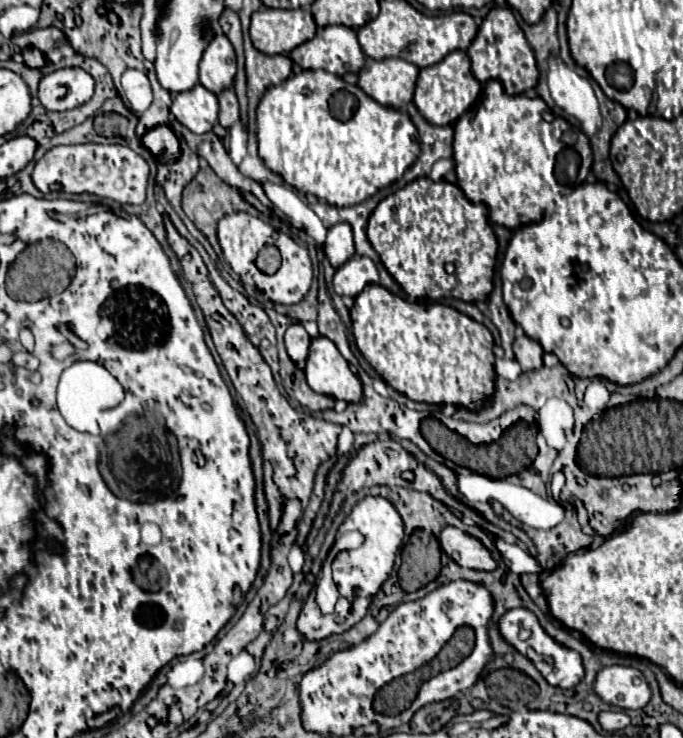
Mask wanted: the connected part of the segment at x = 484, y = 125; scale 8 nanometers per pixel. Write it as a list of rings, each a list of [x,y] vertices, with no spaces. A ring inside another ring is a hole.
[[[487,81],[481,97],[465,111],[465,115],[454,124],[453,159],[455,159],[455,173],[457,173],[457,185],[463,189],[467,199],[473,203],[487,205],[489,219],[497,225],[503,225],[507,229],[517,229],[529,223],[541,221],[545,207],[555,199],[555,195],[567,195],[575,189],[577,181],[579,185],[584,183],[591,172],[593,154],[589,138],[583,135],[579,129],[571,127],[565,119],[553,117],[551,109],[545,105],[541,97],[529,99],[525,95],[507,95],[499,81]],[[571,163],[571,169],[577,163],[577,173],[569,175],[567,165]],[[563,165],[563,175],[559,173],[559,167]]]

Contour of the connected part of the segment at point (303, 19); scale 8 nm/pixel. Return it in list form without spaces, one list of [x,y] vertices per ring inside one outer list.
[[[261,7],[251,15],[249,35],[253,47],[265,55],[291,53],[317,31],[313,15],[303,9]]]

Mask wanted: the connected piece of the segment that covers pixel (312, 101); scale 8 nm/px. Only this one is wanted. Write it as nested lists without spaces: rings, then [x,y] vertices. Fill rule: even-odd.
[[[301,71],[281,85],[267,89],[257,107],[257,139],[259,157],[267,169],[281,175],[285,183],[295,187],[299,193],[313,193],[335,207],[349,207],[365,201],[379,189],[401,179],[405,169],[419,157],[419,135],[411,119],[407,119],[407,113],[379,105],[357,85],[347,85],[341,77],[325,71]],[[337,91],[355,95],[353,113],[347,121],[339,121],[331,113],[329,99]]]

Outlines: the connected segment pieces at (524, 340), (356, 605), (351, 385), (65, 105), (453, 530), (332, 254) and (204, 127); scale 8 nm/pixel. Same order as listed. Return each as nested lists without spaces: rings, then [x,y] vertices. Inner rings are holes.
[[[517,327],[515,333],[515,343],[513,343],[513,353],[515,359],[519,361],[523,371],[537,371],[543,365],[543,347],[535,341],[531,341],[521,327]]]
[[[365,497],[363,501],[359,501],[353,507],[351,515],[341,525],[341,531],[345,531],[345,529],[357,529],[365,537],[365,541],[357,549],[341,551],[333,561],[333,581],[341,593],[339,601],[335,605],[335,611],[323,615],[319,605],[315,603],[315,597],[307,597],[307,601],[303,603],[301,615],[297,619],[297,631],[307,641],[321,641],[329,635],[343,633],[343,631],[351,629],[355,623],[359,623],[359,619],[363,619],[373,597],[377,595],[381,585],[391,575],[395,555],[397,555],[397,551],[403,543],[403,535],[405,535],[401,515],[393,507],[393,503],[387,501],[385,497]]]
[[[317,337],[311,341],[305,375],[315,393],[331,395],[347,403],[363,401],[363,385],[359,377],[353,375],[349,363],[339,355],[335,343],[327,337]]]
[[[81,67],[57,69],[39,81],[39,101],[49,111],[75,109],[91,99],[93,83],[93,77]]]
[[[445,527],[439,535],[439,545],[461,567],[479,571],[493,571],[497,567],[495,559],[481,545],[481,541],[463,533],[457,527]]]
[[[339,223],[329,229],[327,241],[325,241],[325,255],[333,269],[341,267],[347,259],[355,255],[355,245],[353,245],[353,233],[347,223]]]
[[[203,85],[187,93],[179,93],[171,105],[171,113],[175,119],[185,125],[189,131],[203,135],[213,129],[219,115],[217,95],[207,91]]]

